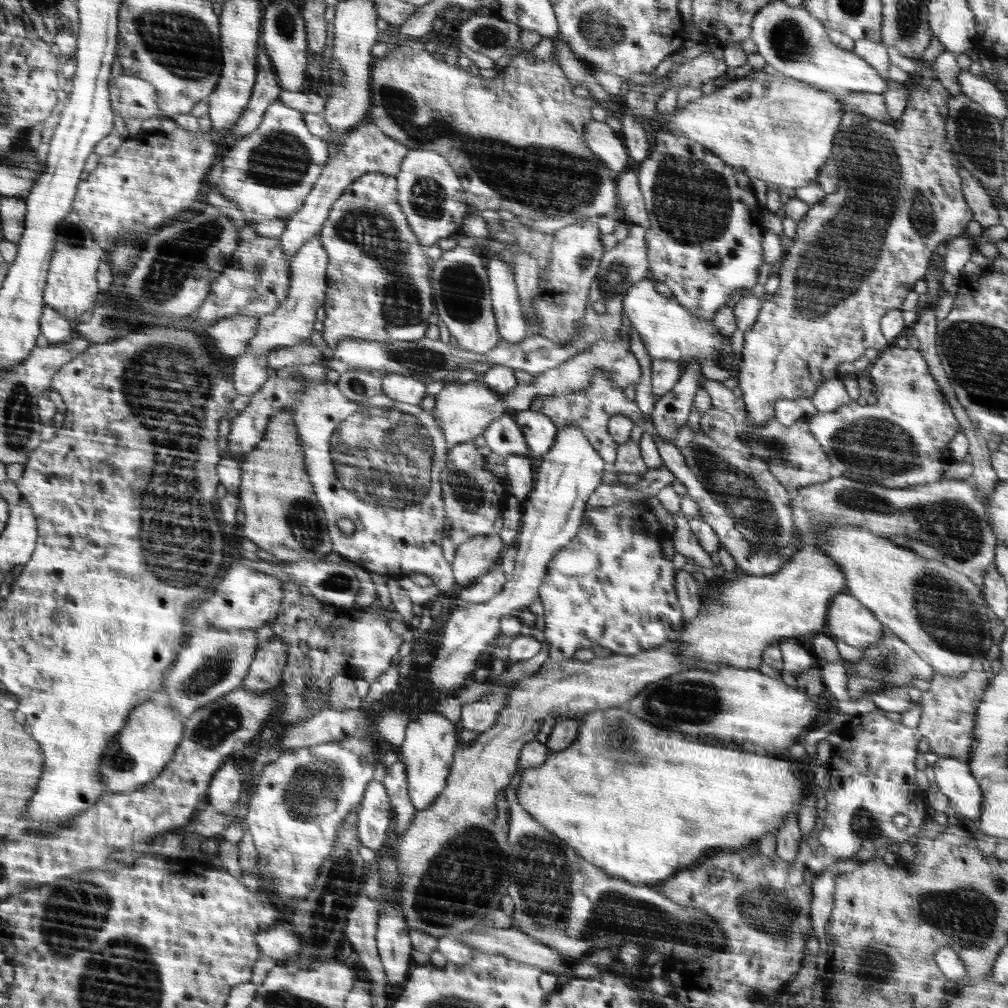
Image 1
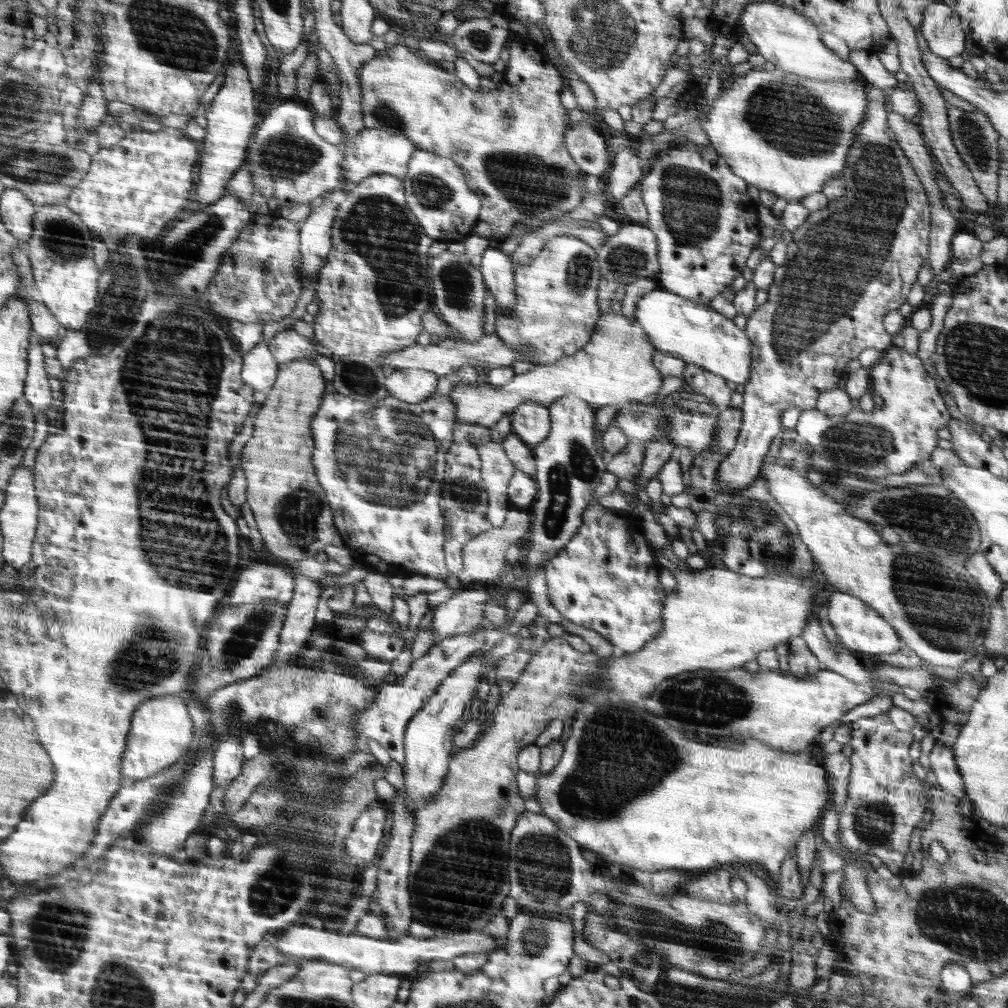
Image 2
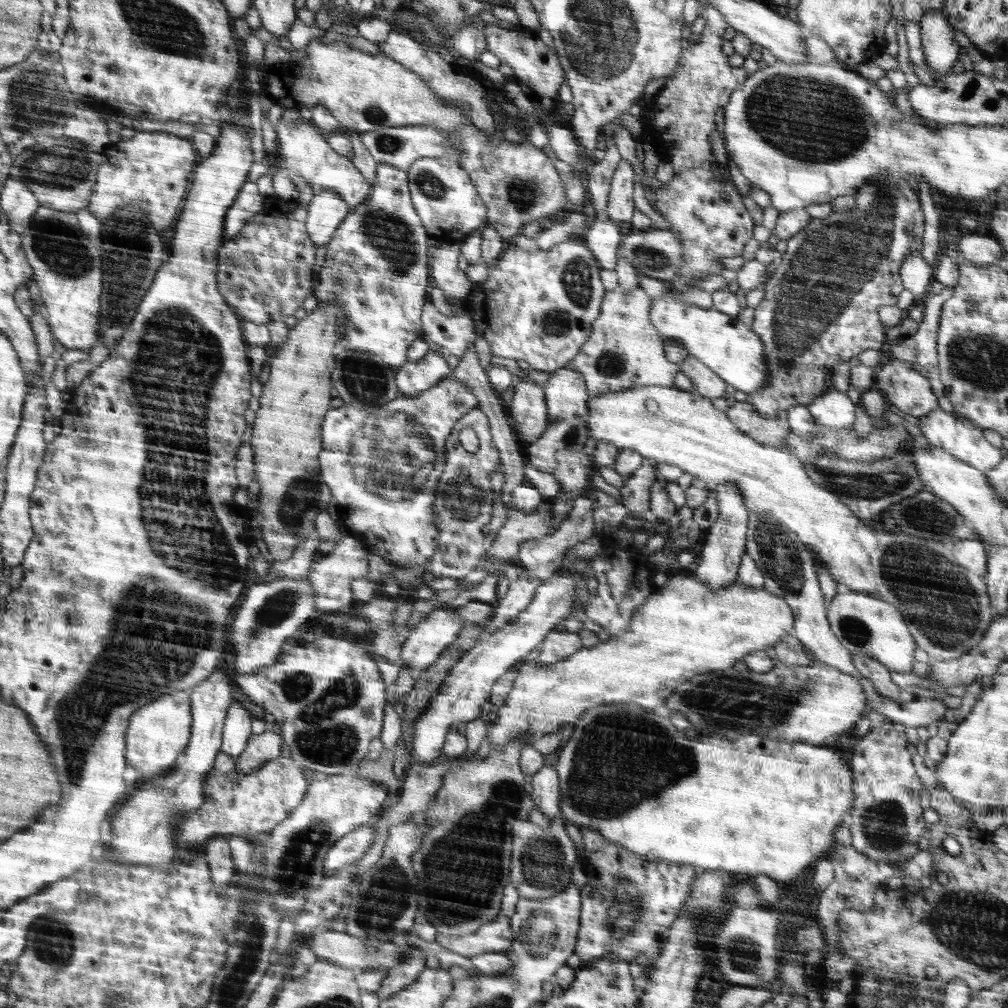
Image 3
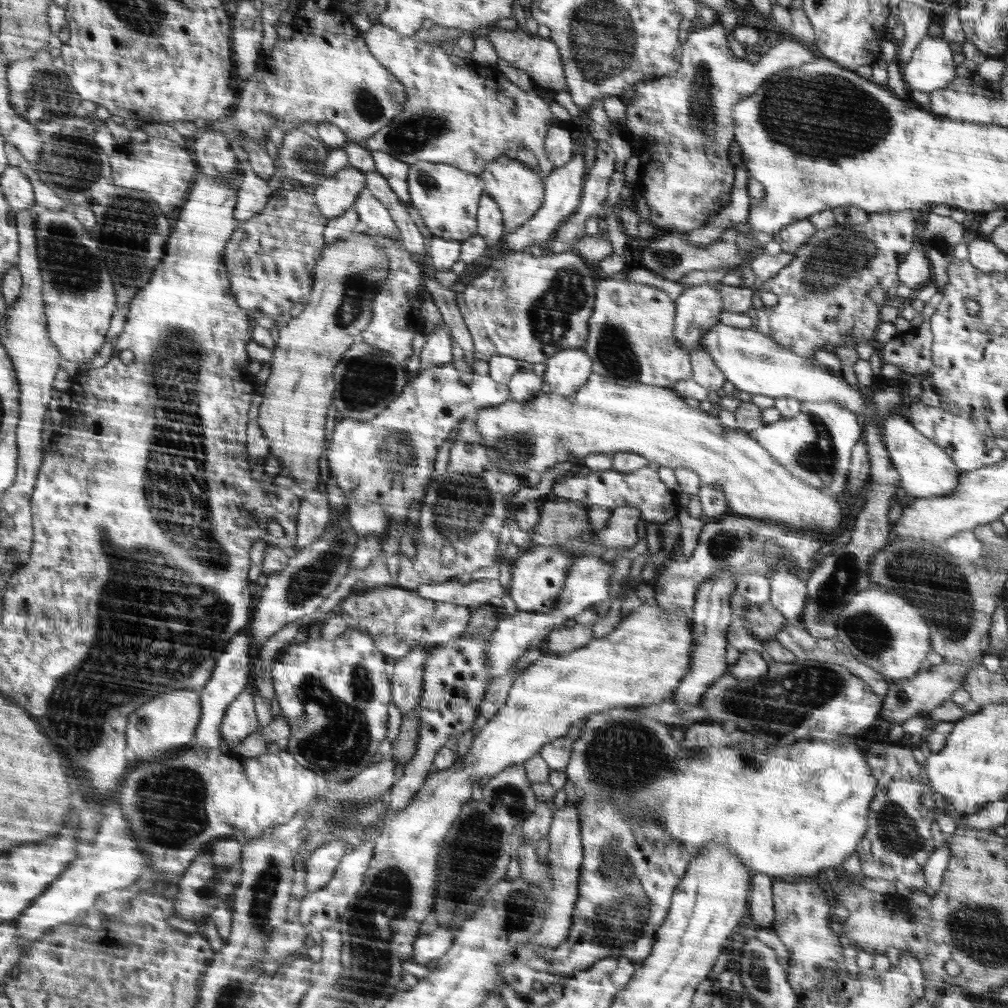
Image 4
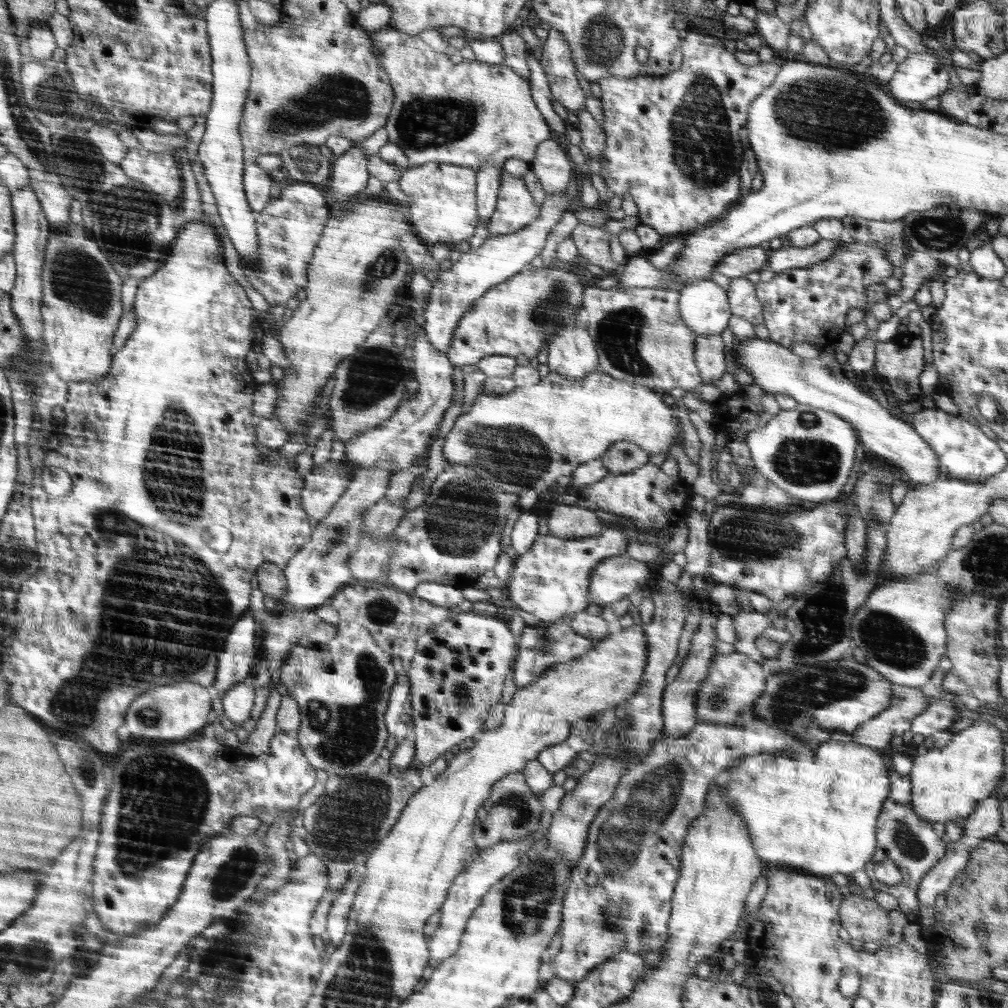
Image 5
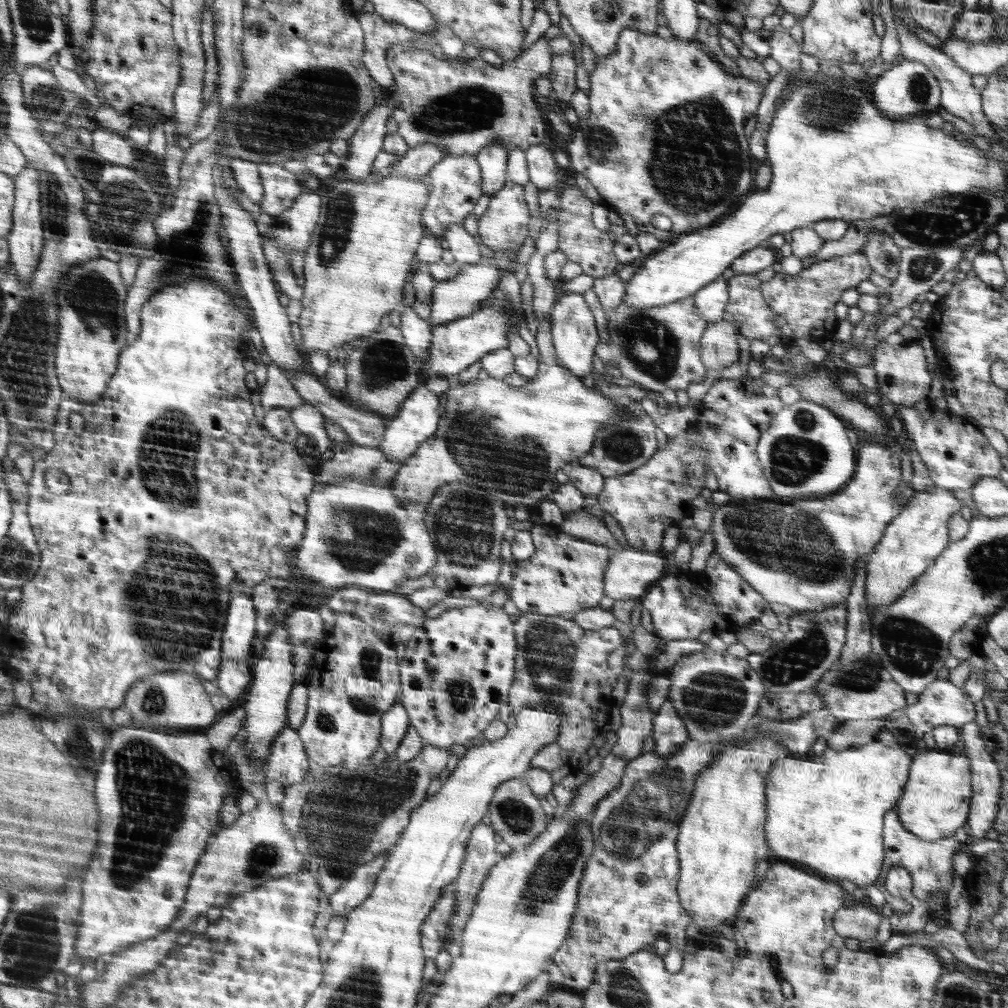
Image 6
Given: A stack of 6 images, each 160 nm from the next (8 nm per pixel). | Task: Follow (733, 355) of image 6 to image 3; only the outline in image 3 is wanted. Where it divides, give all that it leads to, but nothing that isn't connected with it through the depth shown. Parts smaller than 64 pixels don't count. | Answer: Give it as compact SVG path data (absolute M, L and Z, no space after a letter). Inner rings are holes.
M688 356L681 363L681 372L684 373L695 386L694 393L720 399L726 390L726 381L717 375L709 366L700 362L696 357Z

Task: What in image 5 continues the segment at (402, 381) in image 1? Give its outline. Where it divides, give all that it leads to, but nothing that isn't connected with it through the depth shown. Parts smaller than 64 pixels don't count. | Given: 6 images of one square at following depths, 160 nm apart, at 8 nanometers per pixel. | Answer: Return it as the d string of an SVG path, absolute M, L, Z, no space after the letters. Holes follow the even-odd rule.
M566 191L558 195L550 195L550 197L546 195L541 214L525 229L513 234L490 237L480 248L462 253L459 260L454 262L448 270L439 273L438 278L432 283L432 292L426 307L423 325L426 336L435 349L445 354L453 332L464 314L474 307L474 301L478 301L492 286L508 280L525 267L529 267L530 262L540 254L548 242L548 236L552 234L552 228L558 224L562 214L568 212L570 208L568 198L564 194Z

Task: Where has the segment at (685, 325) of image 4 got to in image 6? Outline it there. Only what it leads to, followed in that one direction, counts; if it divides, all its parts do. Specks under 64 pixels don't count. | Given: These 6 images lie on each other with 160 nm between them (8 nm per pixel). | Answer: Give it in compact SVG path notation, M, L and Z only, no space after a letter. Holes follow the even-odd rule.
M722 276L698 290L692 298L694 298L694 310L702 318L706 318L708 324L724 320L723 314L726 312L729 294L727 282Z

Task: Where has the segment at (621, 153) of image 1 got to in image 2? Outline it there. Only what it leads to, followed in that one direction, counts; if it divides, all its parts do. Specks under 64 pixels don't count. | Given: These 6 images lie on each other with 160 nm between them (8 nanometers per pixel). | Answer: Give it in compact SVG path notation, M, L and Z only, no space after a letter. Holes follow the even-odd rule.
M576 122L566 130L564 145L574 163L594 180L613 164L606 150L606 140L588 123Z

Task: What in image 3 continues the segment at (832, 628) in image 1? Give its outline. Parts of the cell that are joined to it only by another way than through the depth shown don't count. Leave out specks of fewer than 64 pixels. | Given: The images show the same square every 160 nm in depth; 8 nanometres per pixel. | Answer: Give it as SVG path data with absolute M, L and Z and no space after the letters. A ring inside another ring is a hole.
M841 589L830 602L829 619L838 641L852 654L878 660L889 672L912 673L916 664L914 650L917 644L898 607L874 595Z

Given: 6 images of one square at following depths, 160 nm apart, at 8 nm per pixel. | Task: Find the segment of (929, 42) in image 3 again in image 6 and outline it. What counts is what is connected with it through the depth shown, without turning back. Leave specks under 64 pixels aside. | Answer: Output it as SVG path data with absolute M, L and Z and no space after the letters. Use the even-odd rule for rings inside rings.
M904 59L886 70L871 83L875 103L883 114L892 118L925 117L926 112L933 114L940 100L940 83L925 63Z

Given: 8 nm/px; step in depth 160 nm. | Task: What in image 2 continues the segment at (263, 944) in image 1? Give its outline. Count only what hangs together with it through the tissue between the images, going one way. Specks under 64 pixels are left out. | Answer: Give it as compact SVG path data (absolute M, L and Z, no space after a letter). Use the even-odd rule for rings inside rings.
M290 926L284 930L284 934L278 936L276 948L290 956L292 960L328 960L338 962L351 969L361 970L365 975L388 973L391 975L413 974L418 966L426 966L430 960L452 960L455 956L466 953L492 952L494 948L506 944L506 940L492 940L482 930L474 932L462 932L454 936L442 936L442 938L419 939L408 934L400 940L386 940L370 938L356 934L334 934L326 932L314 926Z

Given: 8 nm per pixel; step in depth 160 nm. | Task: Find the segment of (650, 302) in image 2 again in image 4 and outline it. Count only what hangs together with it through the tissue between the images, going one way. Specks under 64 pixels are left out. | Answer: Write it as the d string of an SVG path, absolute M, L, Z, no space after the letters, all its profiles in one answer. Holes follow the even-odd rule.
M719 322L702 337L701 346L709 351L717 367L738 390L751 395L763 394L774 399L795 398L801 403L833 400L841 403L842 406L848 406L849 410L863 420L866 420L867 414L871 414L864 392L858 392L858 388L852 387L847 381L844 382L842 377L835 375L832 370L822 366L816 360L803 359L794 351L783 347L755 326L742 329Z

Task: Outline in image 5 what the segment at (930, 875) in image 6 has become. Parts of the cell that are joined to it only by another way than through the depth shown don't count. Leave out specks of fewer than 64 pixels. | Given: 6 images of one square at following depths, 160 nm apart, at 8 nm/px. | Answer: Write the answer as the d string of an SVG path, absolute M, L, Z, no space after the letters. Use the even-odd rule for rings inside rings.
M889 767L888 780L890 780L890 793L884 801L880 814L877 818L876 827L876 852L873 860L865 866L865 873L871 880L876 891L888 892L898 900L897 910L908 916L910 923L918 921L918 890L921 882L925 880L926 873L937 865L937 862L948 852L944 839L934 834L932 825L922 819L916 813L912 805L913 796L910 796L910 778L900 778L892 767ZM883 860L891 860L902 873L902 882L889 886L880 882L875 876L873 869Z

